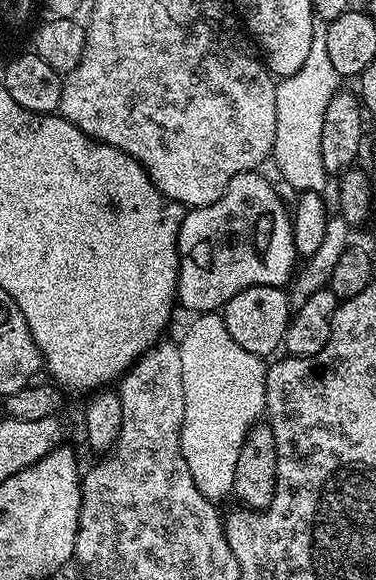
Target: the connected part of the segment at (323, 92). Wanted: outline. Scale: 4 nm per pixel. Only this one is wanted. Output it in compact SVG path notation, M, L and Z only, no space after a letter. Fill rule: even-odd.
M314 16L311 31L311 52L307 55L303 67L290 77L277 81L275 95L275 143L271 154L272 164L277 164L281 177L297 189L298 194L305 192L321 193L327 182L323 167L323 151L319 139L323 135L323 117L327 115L327 103L339 92L339 78L335 66L327 52L328 21Z

